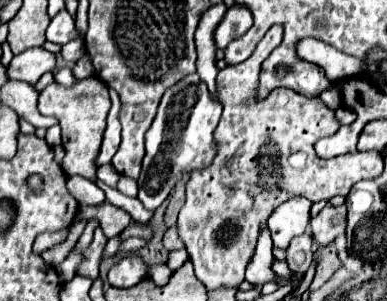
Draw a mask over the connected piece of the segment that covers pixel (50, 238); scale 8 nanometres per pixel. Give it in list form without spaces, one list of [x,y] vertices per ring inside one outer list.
[[[69,228],[65,230],[65,232],[57,232],[54,233],[43,233],[40,234],[33,244],[33,251],[37,254],[41,254],[41,252],[45,252],[47,248],[51,248],[53,244],[59,244],[59,242],[63,242],[65,238],[67,238],[67,232],[69,232]]]

